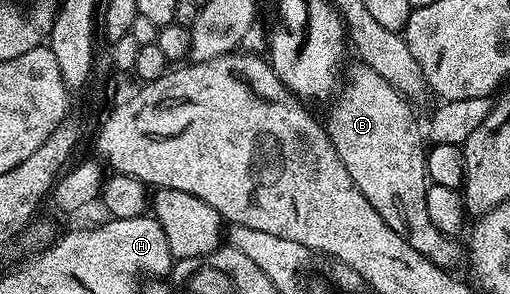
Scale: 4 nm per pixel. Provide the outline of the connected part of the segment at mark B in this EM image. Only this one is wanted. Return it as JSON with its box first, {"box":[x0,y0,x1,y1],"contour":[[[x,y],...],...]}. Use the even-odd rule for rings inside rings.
{"box":[326,66,466,269],"contour":[[[357,66],[349,75],[347,72],[338,95],[340,104],[326,119],[330,141],[362,197],[378,209],[378,217],[382,217],[402,241],[414,245],[422,257],[434,261],[439,267],[456,269],[466,251],[459,238],[446,234],[430,221],[430,212],[426,210],[426,193],[430,186],[426,139],[421,124],[420,127],[416,124],[413,104],[374,69]]]}

